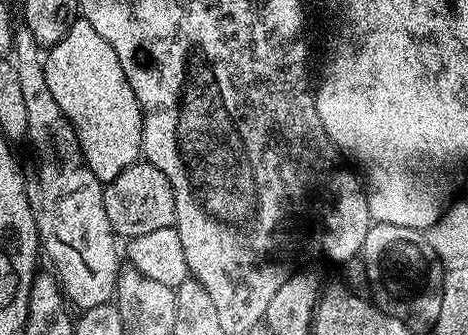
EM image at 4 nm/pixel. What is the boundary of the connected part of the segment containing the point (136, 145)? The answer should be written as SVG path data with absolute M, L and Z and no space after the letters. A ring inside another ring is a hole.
M83 16L43 55L46 84L58 108L70 120L82 148L82 156L102 184L107 184L142 158L142 112L114 48L94 32Z

